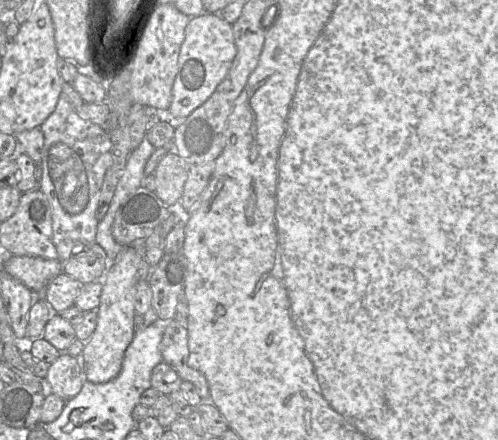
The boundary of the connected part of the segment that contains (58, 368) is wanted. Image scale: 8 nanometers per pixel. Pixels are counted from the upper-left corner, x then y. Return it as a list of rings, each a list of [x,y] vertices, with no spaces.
[[[63,352],[51,363],[44,379],[47,391],[66,401],[80,392],[85,381],[82,358]]]

